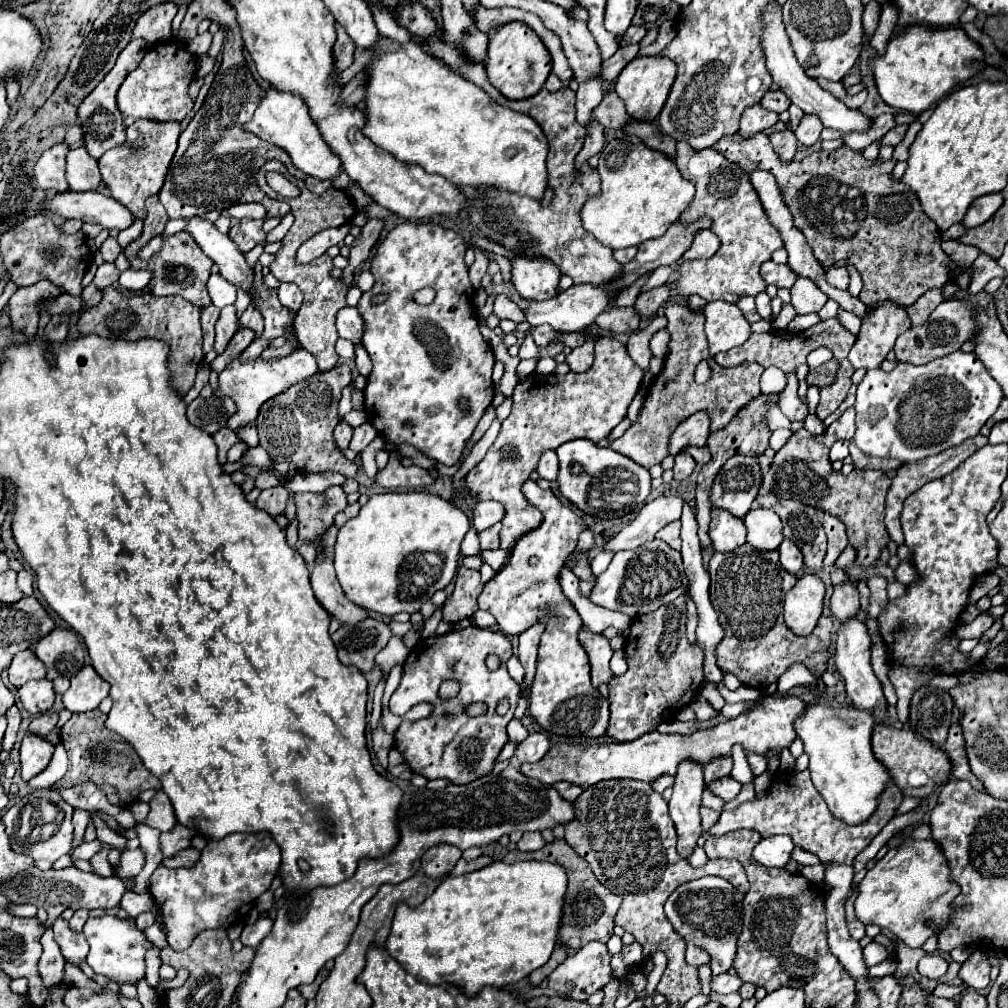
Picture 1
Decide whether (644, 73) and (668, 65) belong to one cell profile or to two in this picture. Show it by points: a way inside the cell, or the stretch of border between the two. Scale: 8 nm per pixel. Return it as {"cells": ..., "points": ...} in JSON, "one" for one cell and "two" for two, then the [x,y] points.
{"cells":"one","points":[[656,68]]}

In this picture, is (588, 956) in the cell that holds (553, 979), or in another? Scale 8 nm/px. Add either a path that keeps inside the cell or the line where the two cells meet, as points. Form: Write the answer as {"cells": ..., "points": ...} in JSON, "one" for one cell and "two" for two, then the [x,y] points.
{"cells":"one","points":[[570,970]]}

